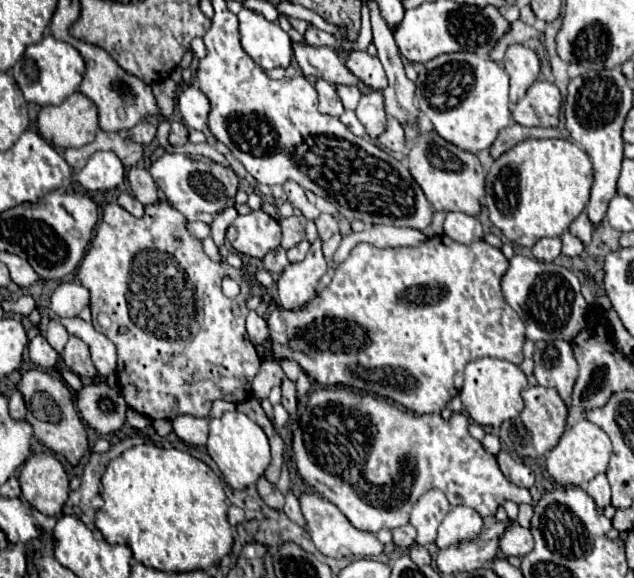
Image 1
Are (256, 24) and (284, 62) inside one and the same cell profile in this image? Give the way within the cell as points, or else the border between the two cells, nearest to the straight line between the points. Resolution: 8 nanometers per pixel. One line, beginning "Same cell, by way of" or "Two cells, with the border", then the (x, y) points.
Same cell, by way of (275, 49)

